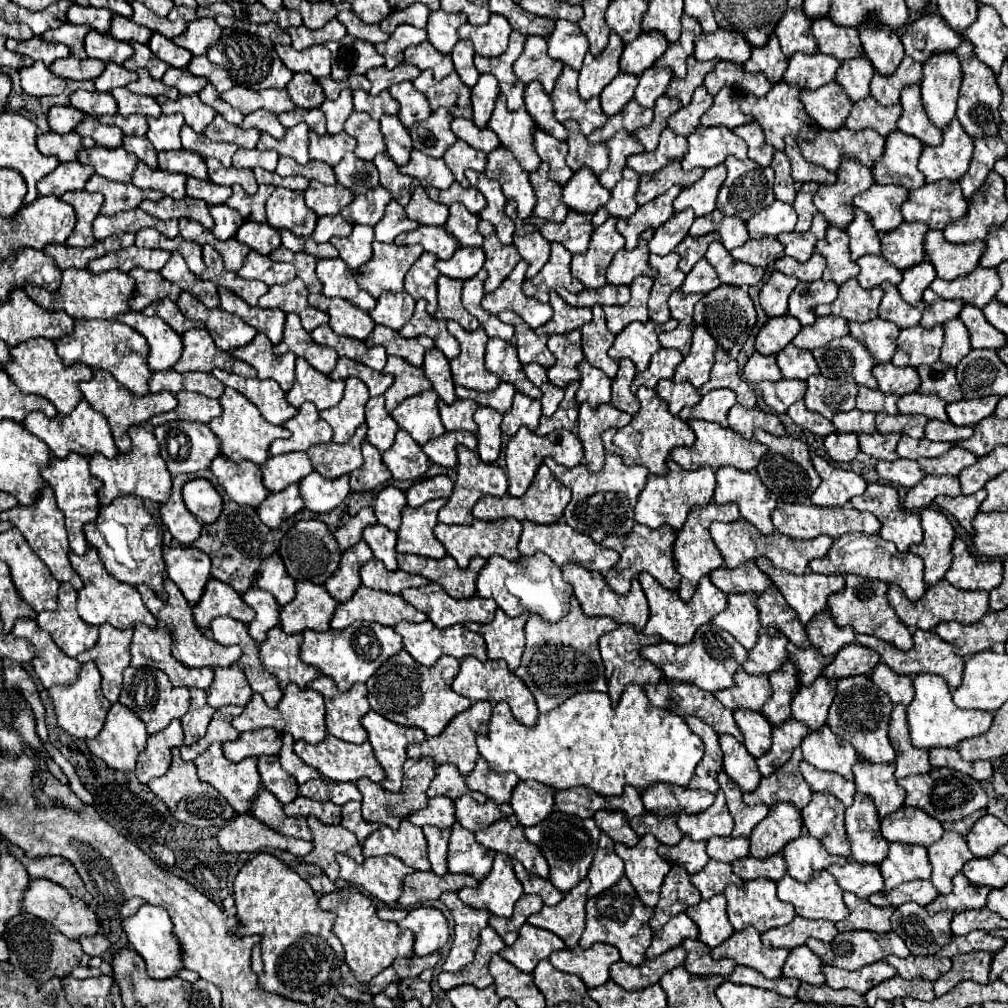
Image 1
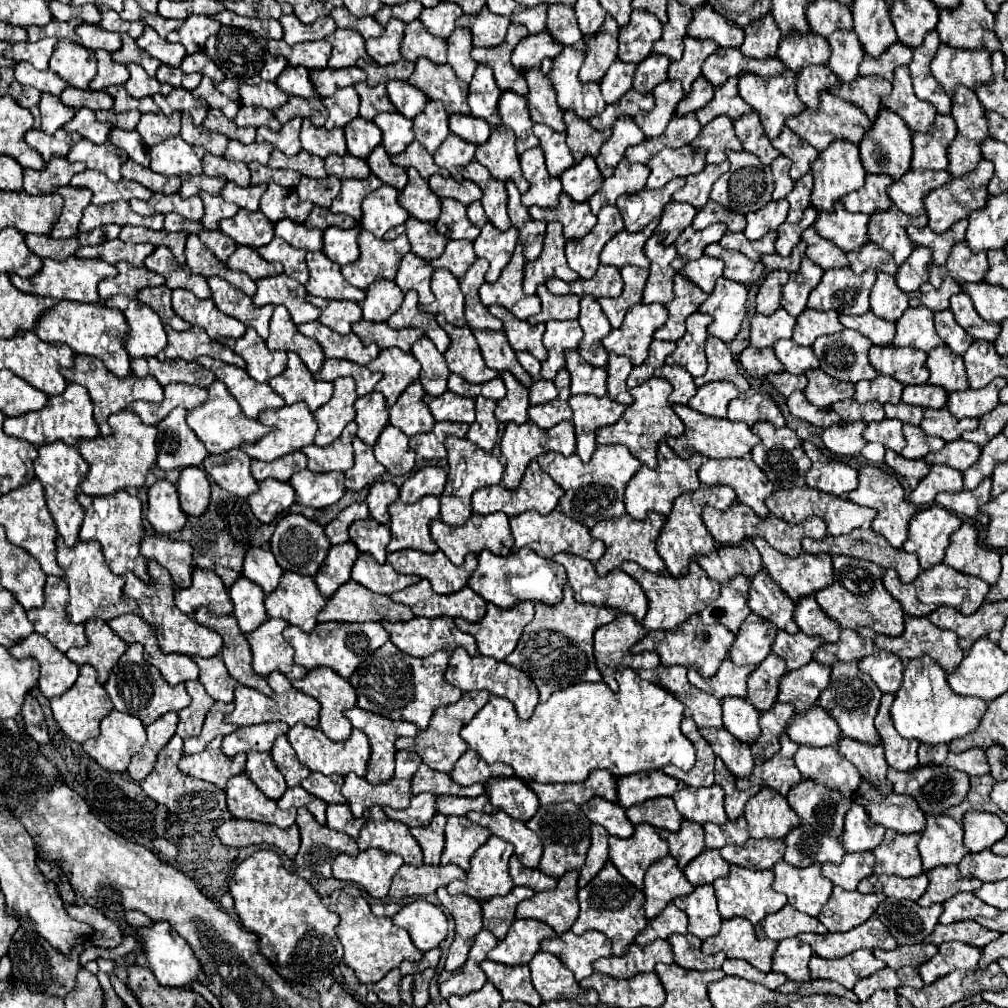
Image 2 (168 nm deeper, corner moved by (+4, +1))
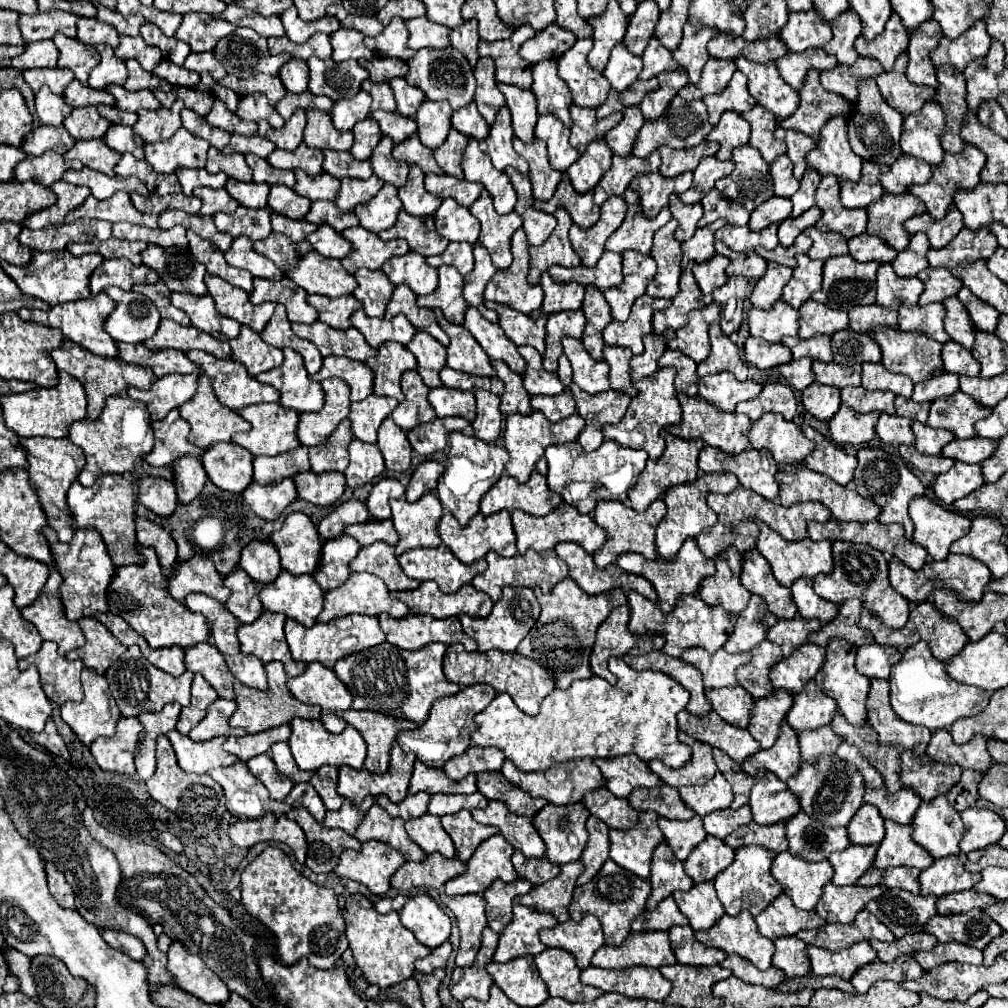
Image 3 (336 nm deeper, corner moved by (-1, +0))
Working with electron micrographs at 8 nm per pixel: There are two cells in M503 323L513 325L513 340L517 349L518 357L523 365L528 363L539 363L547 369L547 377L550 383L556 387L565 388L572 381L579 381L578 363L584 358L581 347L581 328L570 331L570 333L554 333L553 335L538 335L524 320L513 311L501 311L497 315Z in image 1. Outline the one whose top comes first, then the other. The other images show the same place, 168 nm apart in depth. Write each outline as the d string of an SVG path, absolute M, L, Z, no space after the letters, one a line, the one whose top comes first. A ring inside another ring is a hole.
M501 311L497 315L503 323L513 325L514 335L513 340L517 349L518 357L523 365L528 363L539 363L545 369L554 366L555 357L552 352L548 350L547 341L548 336L538 335L535 330L532 330L524 320L516 315L513 311Z
M581 328L570 333L548 336L547 347L554 354L554 366L547 370L550 383L565 388L572 381L579 381L578 363L584 358L581 347Z

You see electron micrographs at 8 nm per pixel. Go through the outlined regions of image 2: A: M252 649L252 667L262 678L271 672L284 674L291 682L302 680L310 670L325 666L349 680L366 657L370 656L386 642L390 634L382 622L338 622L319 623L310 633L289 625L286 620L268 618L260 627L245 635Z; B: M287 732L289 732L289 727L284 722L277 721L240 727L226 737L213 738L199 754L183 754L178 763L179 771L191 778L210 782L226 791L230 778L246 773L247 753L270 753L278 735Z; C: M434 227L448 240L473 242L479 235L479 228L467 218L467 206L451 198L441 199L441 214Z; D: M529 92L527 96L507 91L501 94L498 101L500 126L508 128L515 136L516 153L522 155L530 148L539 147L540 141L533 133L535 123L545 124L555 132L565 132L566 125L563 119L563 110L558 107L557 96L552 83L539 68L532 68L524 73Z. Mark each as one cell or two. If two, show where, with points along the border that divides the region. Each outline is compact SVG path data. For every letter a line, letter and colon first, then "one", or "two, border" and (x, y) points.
A: two, border (289, 625), (282, 632), (282, 635), (294, 650), (293, 661), (303, 665), (308, 671)
B: two, border (223, 737), (220, 748), (226, 755), (231, 756), (239, 752), (246, 753)
C: one
D: two, border (526, 97), (528, 113), (535, 122)

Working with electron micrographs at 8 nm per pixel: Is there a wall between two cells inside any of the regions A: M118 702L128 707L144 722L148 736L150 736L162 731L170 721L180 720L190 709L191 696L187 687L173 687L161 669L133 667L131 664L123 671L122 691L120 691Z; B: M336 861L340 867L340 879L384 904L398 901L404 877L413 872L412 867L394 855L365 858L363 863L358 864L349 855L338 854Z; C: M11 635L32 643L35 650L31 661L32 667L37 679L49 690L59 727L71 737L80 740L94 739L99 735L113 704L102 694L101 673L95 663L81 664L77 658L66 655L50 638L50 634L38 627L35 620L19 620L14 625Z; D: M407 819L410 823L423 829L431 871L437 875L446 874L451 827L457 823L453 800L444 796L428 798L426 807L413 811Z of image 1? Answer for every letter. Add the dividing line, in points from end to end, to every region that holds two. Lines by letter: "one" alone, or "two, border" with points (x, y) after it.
A: one
B: one
C: two, border (81, 664), (75, 681), (66, 685), (54, 685), (49, 690)
D: two, border (420, 827), (423, 824), (429, 824), (439, 828), (450, 828)

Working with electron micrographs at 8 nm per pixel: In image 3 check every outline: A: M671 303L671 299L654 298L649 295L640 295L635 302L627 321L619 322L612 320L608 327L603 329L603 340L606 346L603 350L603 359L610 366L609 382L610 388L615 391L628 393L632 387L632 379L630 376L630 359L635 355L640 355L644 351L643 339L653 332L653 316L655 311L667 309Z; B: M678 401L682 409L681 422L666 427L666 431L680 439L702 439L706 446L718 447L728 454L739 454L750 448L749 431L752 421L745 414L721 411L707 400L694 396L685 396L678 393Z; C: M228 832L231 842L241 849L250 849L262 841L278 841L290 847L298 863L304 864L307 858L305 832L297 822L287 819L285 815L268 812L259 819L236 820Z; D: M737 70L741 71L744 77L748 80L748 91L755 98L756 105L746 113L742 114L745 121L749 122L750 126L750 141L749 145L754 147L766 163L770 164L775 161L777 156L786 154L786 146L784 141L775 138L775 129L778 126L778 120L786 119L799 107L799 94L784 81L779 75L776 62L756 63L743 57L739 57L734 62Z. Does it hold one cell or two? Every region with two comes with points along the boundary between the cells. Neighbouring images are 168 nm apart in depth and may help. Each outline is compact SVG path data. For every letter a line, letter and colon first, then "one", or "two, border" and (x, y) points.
A: two, border (606, 345), (625, 346), (633, 355)
B: one
C: one
D: two, border (756, 104), (758, 103), (767, 108), (777, 120)

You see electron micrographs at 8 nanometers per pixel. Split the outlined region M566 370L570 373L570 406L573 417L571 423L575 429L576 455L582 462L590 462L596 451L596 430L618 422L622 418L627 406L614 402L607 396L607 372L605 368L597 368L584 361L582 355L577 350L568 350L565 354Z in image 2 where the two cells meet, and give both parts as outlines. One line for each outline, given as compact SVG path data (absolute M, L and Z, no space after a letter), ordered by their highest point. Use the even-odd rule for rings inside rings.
M568 350L565 354L566 370L570 373L571 395L592 395L597 398L607 395L607 372L584 361L577 350Z
M570 395L568 400L575 429L576 455L582 462L590 462L596 451L596 430L618 422L627 406L614 402L610 396L597 398L592 395Z

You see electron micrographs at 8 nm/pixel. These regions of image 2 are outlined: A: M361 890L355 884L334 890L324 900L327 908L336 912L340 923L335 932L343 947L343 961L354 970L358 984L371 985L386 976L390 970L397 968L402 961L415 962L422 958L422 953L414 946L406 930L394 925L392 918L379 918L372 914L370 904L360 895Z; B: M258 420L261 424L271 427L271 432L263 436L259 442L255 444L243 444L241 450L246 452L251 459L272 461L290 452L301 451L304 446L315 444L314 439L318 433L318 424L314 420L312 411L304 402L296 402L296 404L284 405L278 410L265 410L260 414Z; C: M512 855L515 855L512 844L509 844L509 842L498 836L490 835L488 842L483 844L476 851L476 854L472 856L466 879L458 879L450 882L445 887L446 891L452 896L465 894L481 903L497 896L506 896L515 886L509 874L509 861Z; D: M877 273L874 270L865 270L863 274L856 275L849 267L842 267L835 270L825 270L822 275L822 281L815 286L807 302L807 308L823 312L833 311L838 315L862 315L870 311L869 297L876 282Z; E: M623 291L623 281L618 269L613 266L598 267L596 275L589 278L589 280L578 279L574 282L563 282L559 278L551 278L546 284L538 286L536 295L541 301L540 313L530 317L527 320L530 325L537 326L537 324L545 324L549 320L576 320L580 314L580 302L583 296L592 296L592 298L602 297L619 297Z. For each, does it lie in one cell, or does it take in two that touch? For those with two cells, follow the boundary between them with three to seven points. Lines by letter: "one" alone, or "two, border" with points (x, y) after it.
A: one
B: one
C: one
D: one
E: two, border (545, 284), (545, 287), (552, 293), (559, 295), (574, 293), (580, 299)

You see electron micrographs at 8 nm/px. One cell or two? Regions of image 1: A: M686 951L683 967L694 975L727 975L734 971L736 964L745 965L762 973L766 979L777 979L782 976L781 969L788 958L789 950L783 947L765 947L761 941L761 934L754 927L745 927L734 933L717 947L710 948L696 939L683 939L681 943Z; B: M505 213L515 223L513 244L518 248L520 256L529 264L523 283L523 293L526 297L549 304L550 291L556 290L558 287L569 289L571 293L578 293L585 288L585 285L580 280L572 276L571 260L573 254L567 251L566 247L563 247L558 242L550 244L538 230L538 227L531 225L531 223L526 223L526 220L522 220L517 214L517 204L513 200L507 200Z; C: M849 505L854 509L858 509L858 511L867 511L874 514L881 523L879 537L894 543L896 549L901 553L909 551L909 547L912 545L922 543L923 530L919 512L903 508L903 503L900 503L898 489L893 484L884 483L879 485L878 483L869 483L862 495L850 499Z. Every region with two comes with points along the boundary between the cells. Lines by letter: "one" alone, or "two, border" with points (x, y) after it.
A: two, border (711, 948), (709, 954), (715, 959), (725, 956), (732, 958), (737, 963)
B: two, border (551, 244), (547, 260), (541, 269), (534, 276), (525, 278)
C: one

